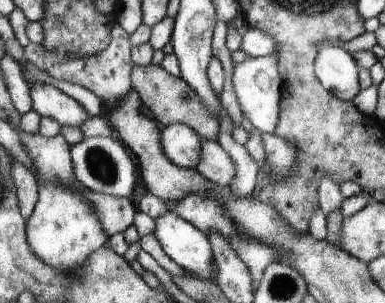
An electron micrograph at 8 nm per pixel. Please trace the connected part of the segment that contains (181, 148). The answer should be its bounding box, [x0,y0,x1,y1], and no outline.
[161,123,203,169]

